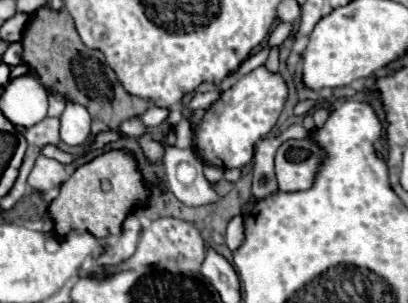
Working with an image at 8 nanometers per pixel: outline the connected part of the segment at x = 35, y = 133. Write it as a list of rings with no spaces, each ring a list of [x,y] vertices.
[[[42,119],[40,123],[32,125],[26,129],[24,133],[26,141],[28,141],[28,147],[34,155],[40,153],[40,149],[46,145],[46,143],[52,143],[52,145],[58,145],[60,141],[60,135],[58,135],[58,119]]]

